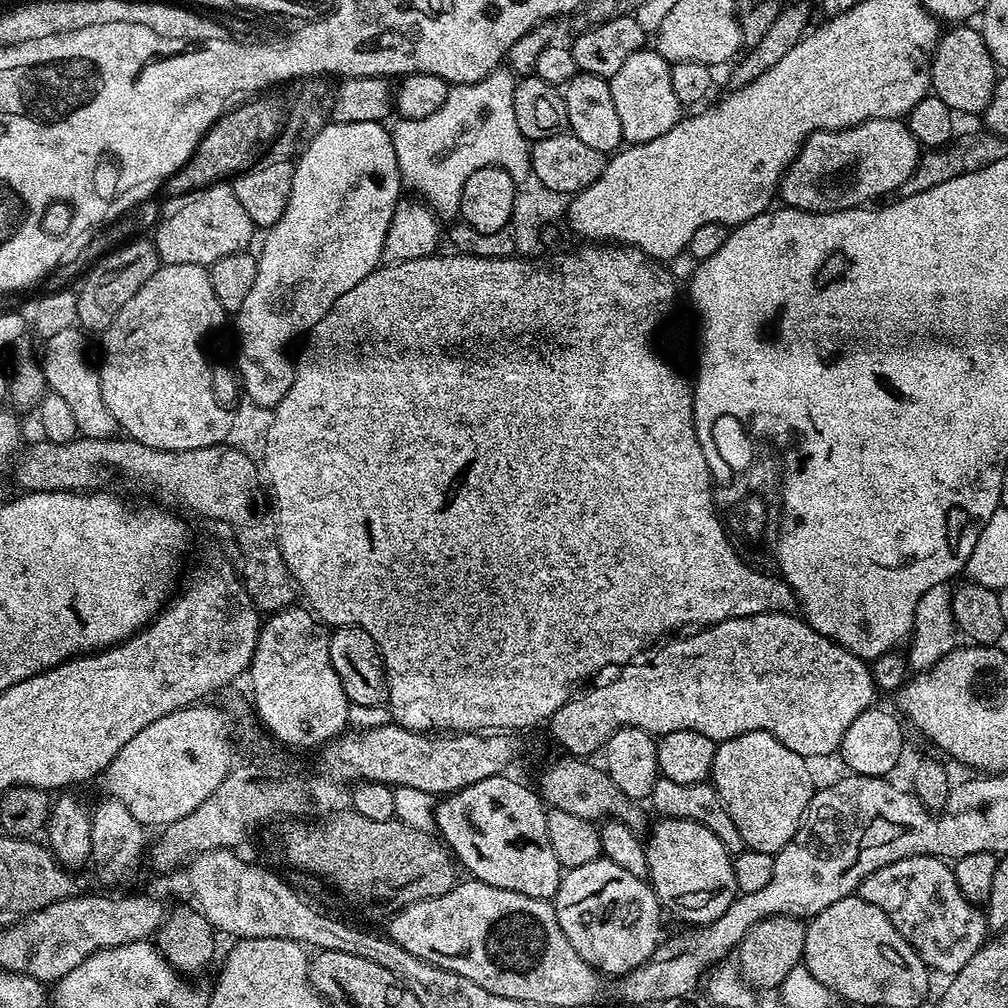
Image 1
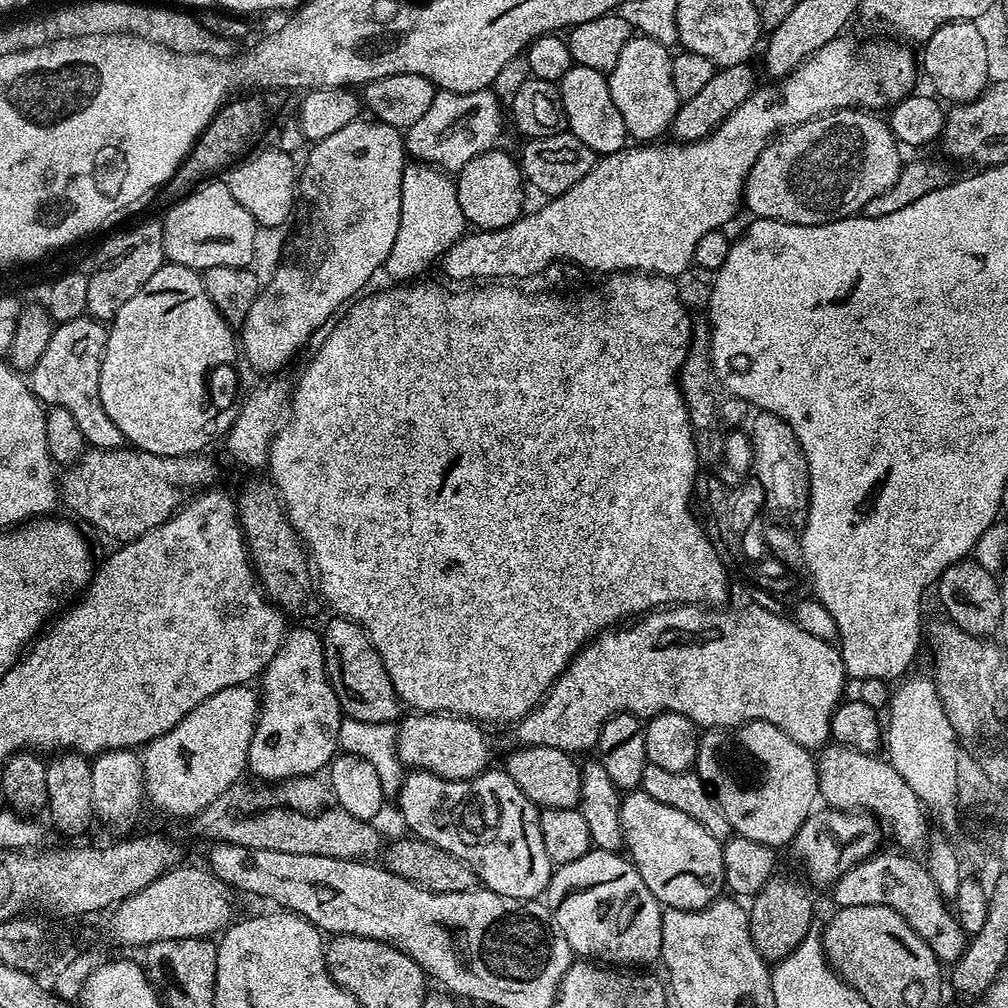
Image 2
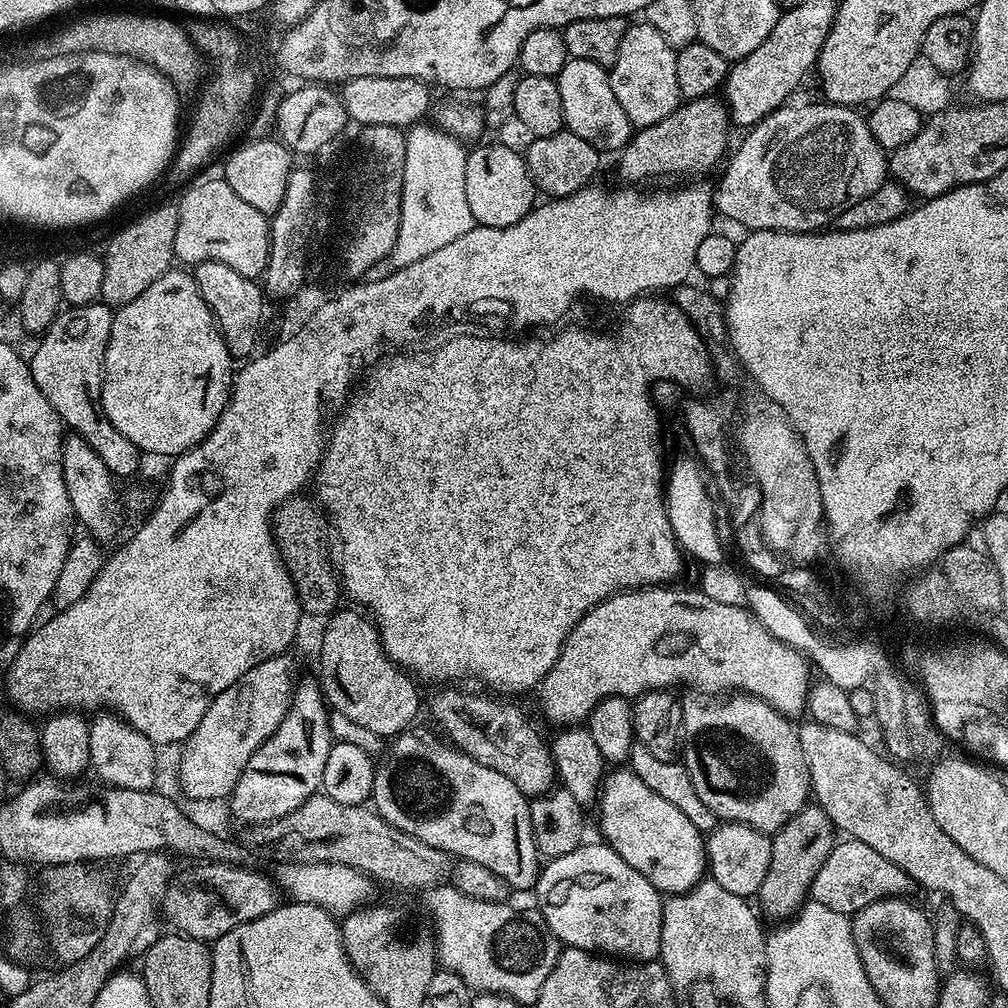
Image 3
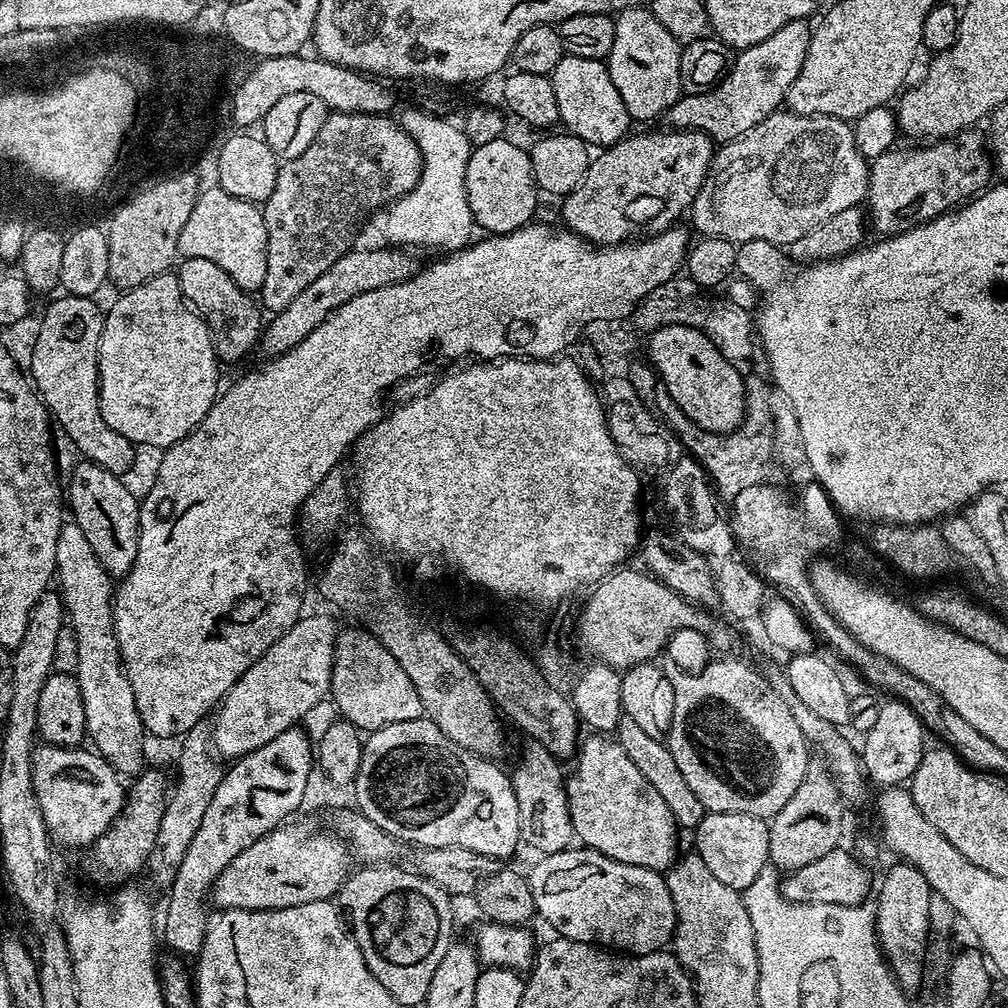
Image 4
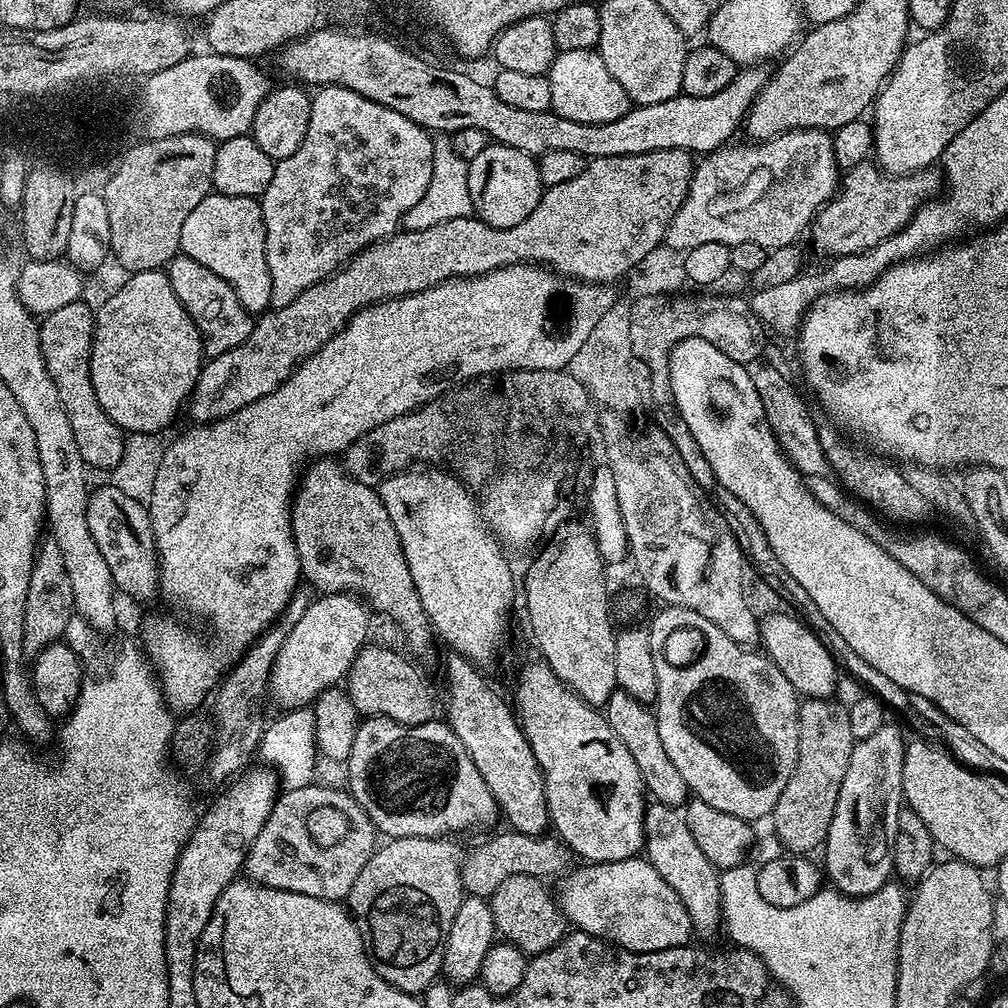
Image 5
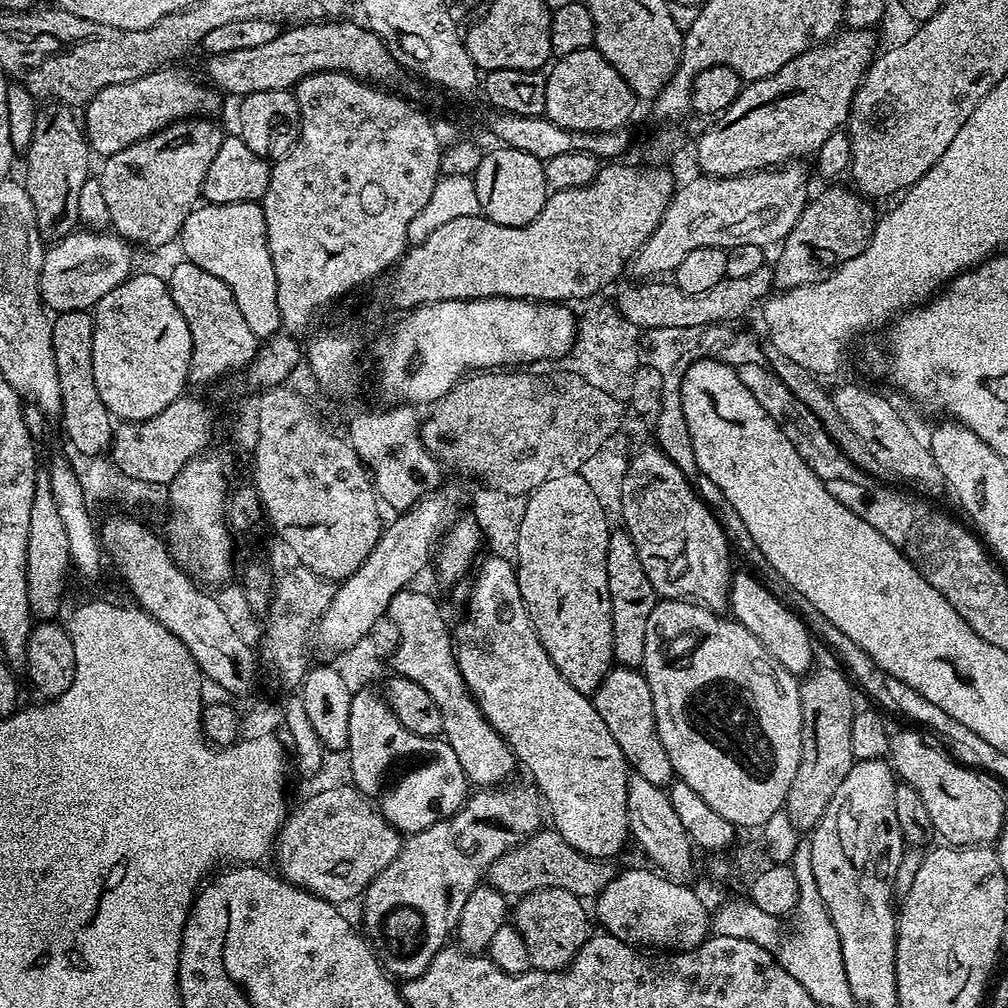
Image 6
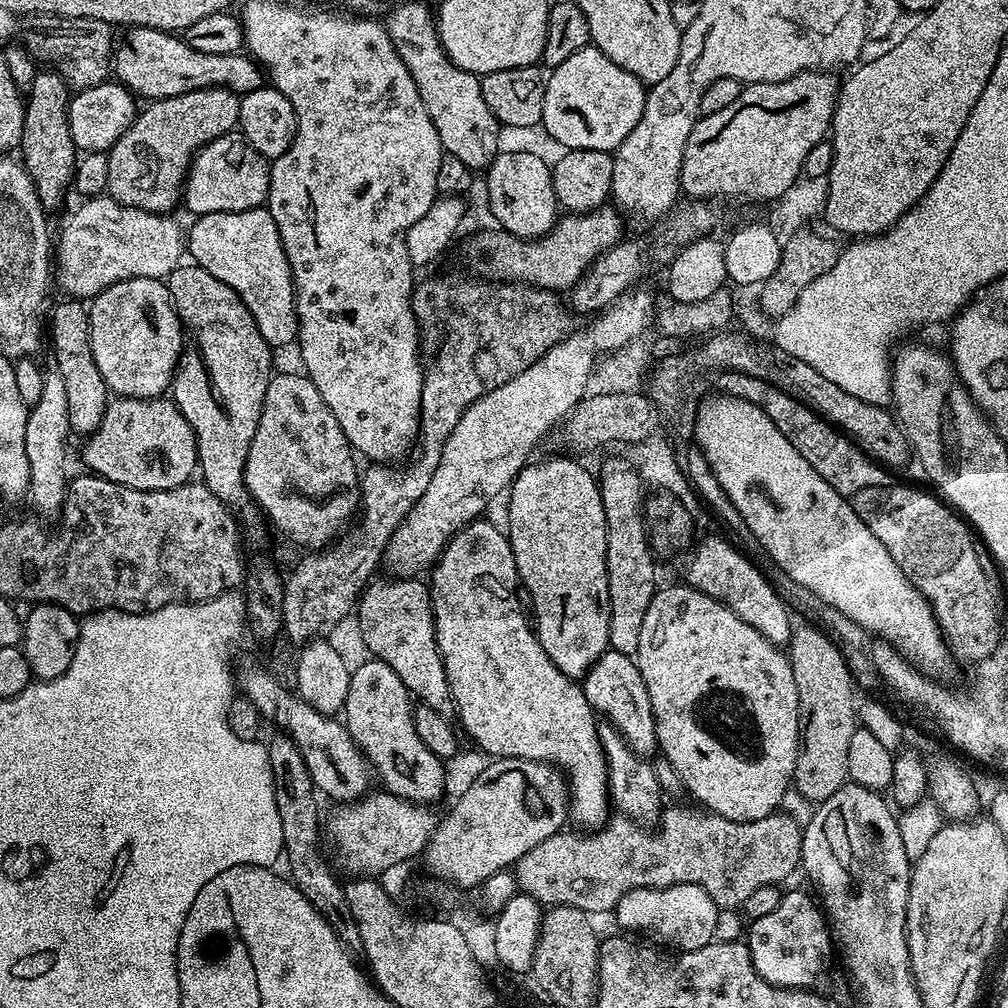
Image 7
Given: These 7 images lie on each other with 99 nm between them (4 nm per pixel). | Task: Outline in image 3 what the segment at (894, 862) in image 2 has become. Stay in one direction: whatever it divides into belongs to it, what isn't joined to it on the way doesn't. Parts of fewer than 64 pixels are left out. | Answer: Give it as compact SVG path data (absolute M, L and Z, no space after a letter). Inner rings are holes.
M844 838L840 844L833 843L832 853L826 858L826 862L822 862L822 870L818 870L818 874L814 874L814 882L812 883L811 899L822 902L822 906L830 906L830 910L838 910L843 916L851 917L853 914L860 912L864 907L870 906L871 903L878 902L882 899L890 899L892 897L903 897L908 891L907 888L913 887L911 877L906 875L902 869L884 858L873 847L868 846L865 842Z

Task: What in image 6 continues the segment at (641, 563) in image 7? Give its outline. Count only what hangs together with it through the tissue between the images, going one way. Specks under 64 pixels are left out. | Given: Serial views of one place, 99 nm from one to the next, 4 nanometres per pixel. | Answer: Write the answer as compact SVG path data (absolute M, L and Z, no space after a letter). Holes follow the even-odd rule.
M625 530L609 531L606 578L610 586L612 611L612 659L621 668L639 669L646 654L646 618L654 610L658 595L642 570L631 536Z

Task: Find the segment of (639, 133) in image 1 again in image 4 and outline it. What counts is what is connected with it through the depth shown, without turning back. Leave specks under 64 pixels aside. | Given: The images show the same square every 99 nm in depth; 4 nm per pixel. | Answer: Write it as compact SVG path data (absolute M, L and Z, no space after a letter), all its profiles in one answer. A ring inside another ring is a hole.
M628 8L615 17L614 46L607 58L608 73L633 121L657 120L663 117L674 102L681 98L680 50L681 43L654 18L647 8Z

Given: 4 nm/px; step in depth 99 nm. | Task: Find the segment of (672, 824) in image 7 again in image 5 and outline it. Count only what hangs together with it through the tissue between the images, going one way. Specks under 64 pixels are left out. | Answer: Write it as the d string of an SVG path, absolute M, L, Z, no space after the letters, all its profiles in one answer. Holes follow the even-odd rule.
M504 830L501 836L478 845L469 856L467 853L463 857L462 875L465 893L470 896L491 898L494 890L498 890L498 886L502 886L502 882L514 874L527 874L527 876L541 878L556 875L559 877L569 867L568 856L570 857L569 849L555 835L531 836Z

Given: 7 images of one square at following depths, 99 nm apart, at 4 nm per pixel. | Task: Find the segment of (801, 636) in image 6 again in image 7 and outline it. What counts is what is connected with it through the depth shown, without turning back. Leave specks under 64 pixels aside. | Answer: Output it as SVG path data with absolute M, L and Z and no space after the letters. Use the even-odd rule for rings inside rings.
M708 536L700 541L697 539L691 545L687 553L689 556L684 560L683 583L704 592L719 604L725 604L734 614L738 614L738 618L742 618L742 622L754 626L754 630L758 630L758 634L772 644L787 645L792 639L794 627L794 621L788 617L789 607L771 588L761 569L741 554L729 539L720 536Z

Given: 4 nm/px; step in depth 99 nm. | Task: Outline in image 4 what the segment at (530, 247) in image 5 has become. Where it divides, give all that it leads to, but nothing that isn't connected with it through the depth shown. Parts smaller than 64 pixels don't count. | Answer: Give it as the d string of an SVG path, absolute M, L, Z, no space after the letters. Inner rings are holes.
M663 130L664 132L640 132L629 134L617 144L607 145L591 157L582 182L573 192L563 197L560 212L564 215L563 227L597 245L623 244L637 235L636 228L645 228L648 234L665 232L673 227L680 215L691 209L698 190L712 165L714 141L705 132L691 130ZM387 246L388 248L359 248L353 247L345 256L338 258L330 270L318 274L295 296L285 308L279 309L272 321L265 323L262 328L262 335L258 341L259 351L265 352L265 357L280 356L289 352L292 348L310 334L318 325L326 319L338 306L350 302L358 294L366 290L378 290L378 286L386 286L394 282L402 282L413 276L418 270L418 263L411 251L400 246Z

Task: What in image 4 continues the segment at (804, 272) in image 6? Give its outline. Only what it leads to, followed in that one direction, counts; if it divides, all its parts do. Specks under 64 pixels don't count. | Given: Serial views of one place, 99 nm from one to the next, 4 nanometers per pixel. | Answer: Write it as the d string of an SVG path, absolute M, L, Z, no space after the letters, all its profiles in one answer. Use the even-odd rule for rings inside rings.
M965 130L951 138L912 147L916 148L882 154L868 165L866 216L871 231L873 228L884 238L909 232L927 220L951 212L989 187L994 176L989 145L976 130Z

